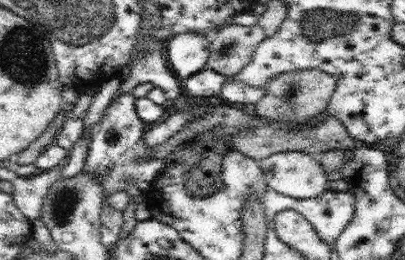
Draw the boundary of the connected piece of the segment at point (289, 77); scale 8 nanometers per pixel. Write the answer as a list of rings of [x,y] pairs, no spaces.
[[[319,68],[283,72],[283,74],[271,78],[263,87],[265,96],[255,104],[257,121],[279,122],[280,124],[306,122],[307,119],[326,110],[326,106],[336,90],[336,82],[335,76],[331,76]]]

